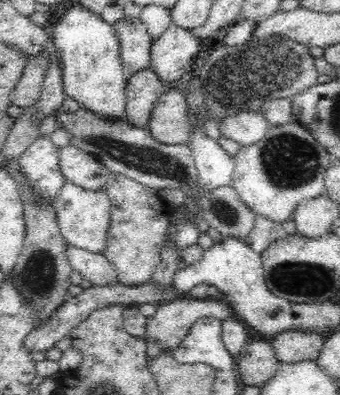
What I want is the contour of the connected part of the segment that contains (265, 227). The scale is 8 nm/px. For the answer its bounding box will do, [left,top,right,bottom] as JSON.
[246,215,295,254]

